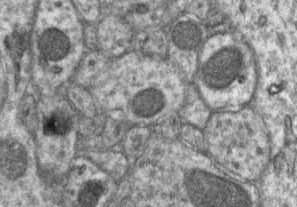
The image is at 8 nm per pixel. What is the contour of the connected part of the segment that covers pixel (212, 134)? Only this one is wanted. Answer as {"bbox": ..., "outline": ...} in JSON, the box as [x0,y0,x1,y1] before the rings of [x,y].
{"bbox":[202,104,271,183],"outline":[[[250,104],[241,107],[238,111],[213,112],[202,131],[207,143],[206,153],[212,157],[217,165],[244,181],[253,183],[259,181],[269,163],[271,147],[267,127],[262,117]]]}

